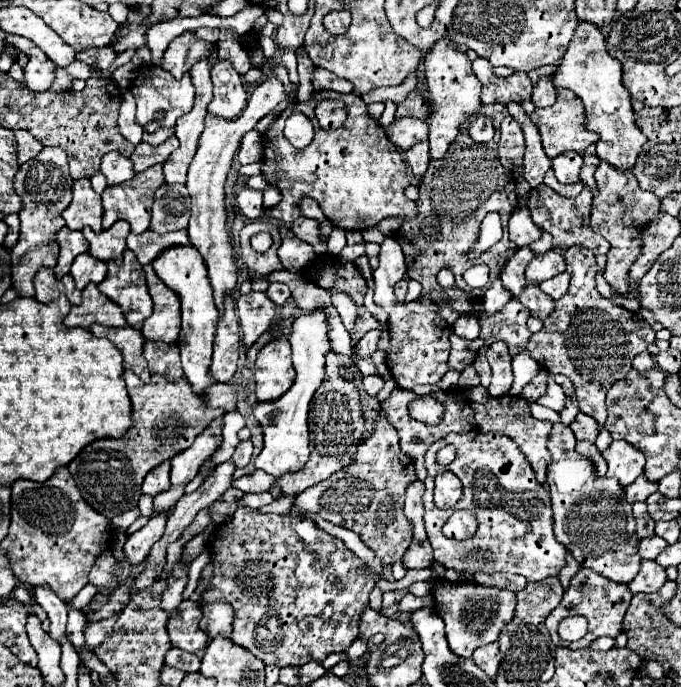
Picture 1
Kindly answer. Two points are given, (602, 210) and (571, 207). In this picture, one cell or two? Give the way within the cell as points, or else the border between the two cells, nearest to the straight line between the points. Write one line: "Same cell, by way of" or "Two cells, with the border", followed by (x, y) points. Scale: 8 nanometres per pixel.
Two cells, with the border (594, 196), (589, 227), (592, 229), (592, 232), (602, 235), (606, 242), (610, 243), (610, 249), (606, 254)

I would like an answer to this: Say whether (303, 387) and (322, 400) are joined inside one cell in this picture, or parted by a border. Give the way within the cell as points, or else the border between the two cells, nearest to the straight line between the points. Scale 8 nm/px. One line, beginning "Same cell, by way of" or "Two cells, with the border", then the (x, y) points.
Two cells, with the border (289, 473), (296, 473), (304, 469), (307, 461), (310, 459), (308, 412), (313, 395), (325, 378), (325, 355), (332, 350)

